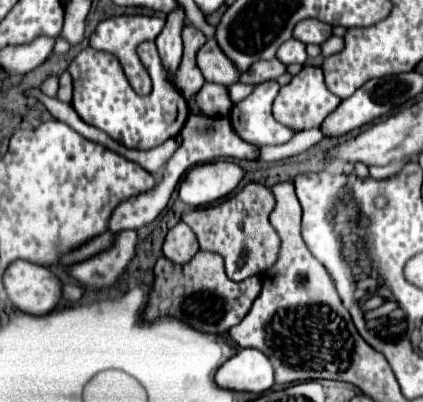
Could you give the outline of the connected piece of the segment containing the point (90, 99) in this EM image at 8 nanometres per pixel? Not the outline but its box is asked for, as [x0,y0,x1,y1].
[69,42,189,149]

